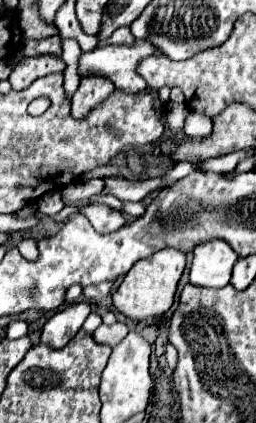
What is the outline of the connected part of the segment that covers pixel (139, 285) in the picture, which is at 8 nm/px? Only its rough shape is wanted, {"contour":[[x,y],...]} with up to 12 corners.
{"contour":[[163,248],[137,260],[113,306],[133,320],[173,304],[185,254]]}

